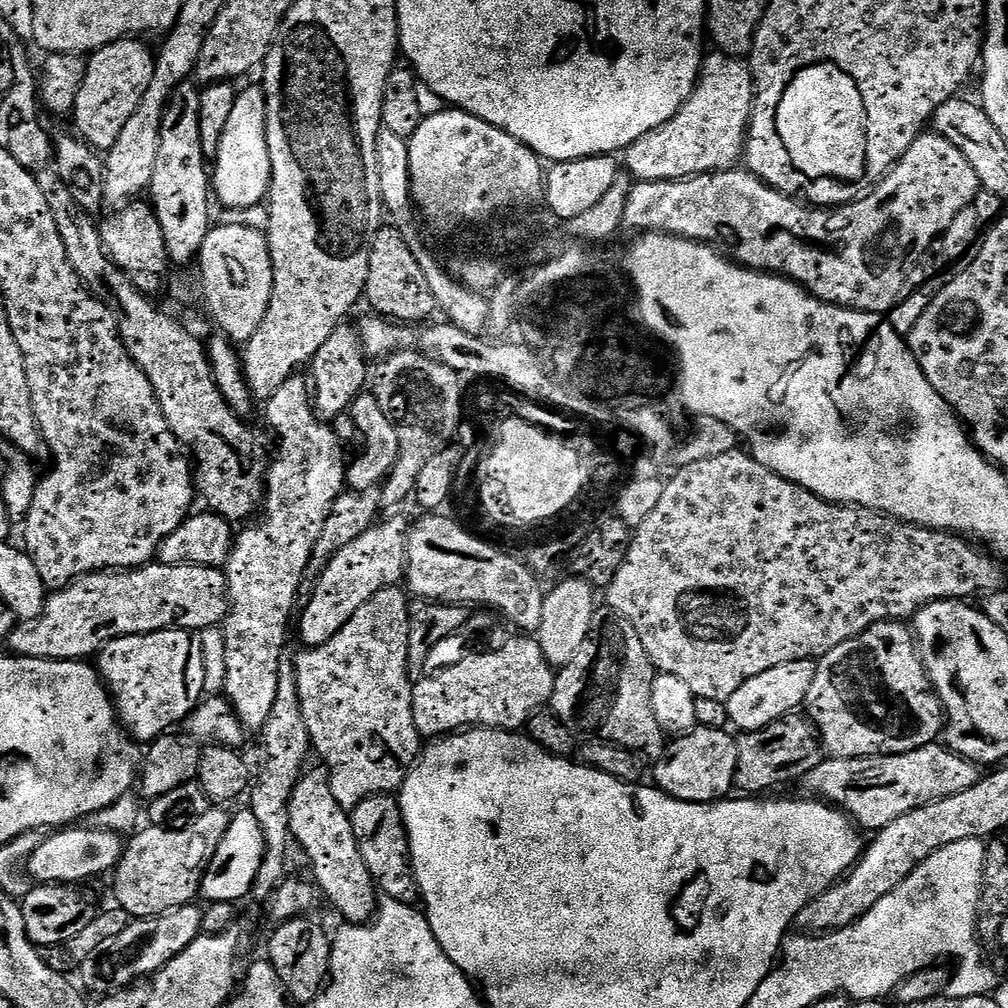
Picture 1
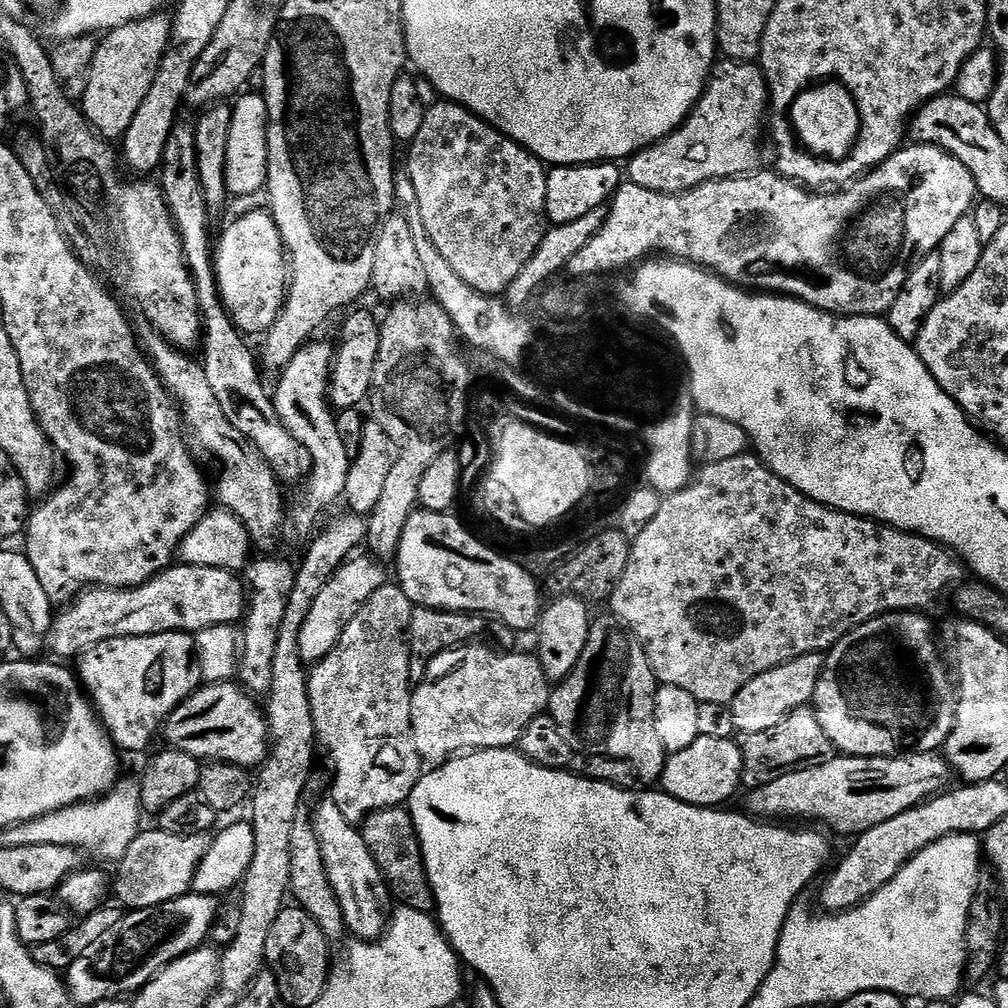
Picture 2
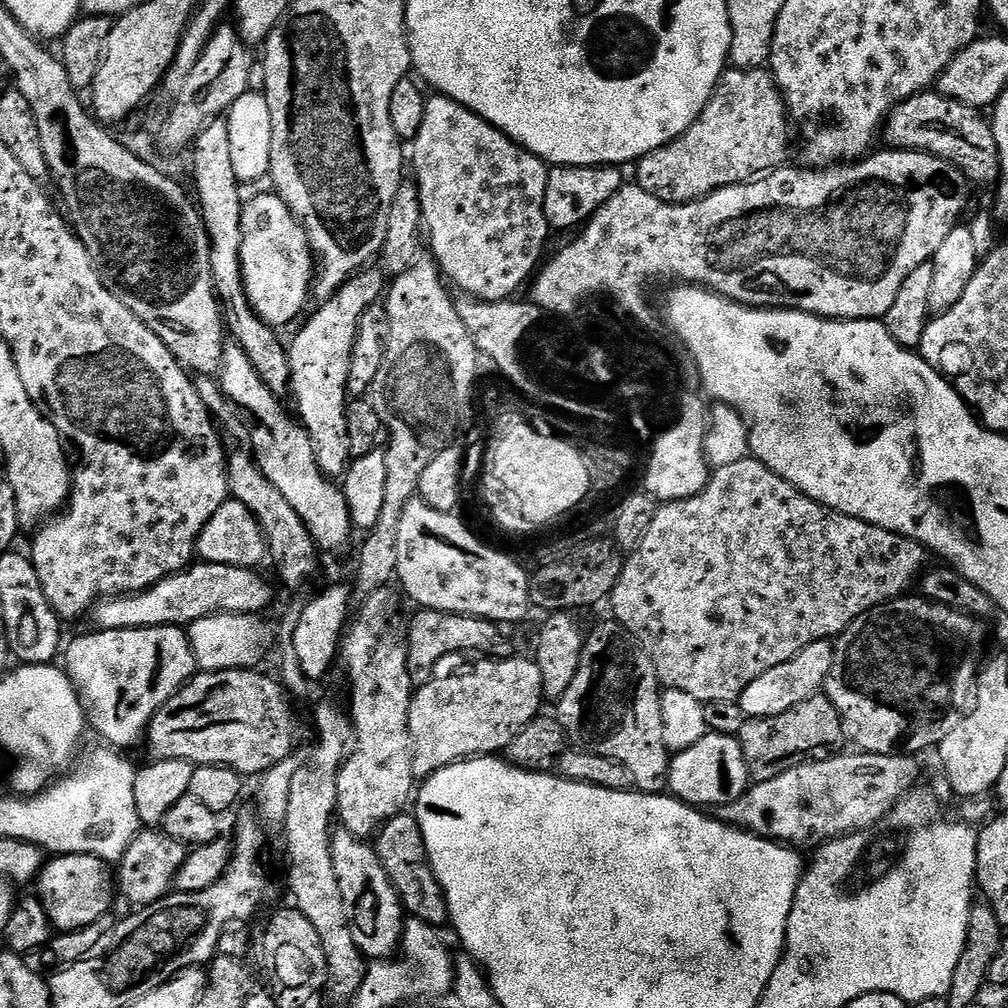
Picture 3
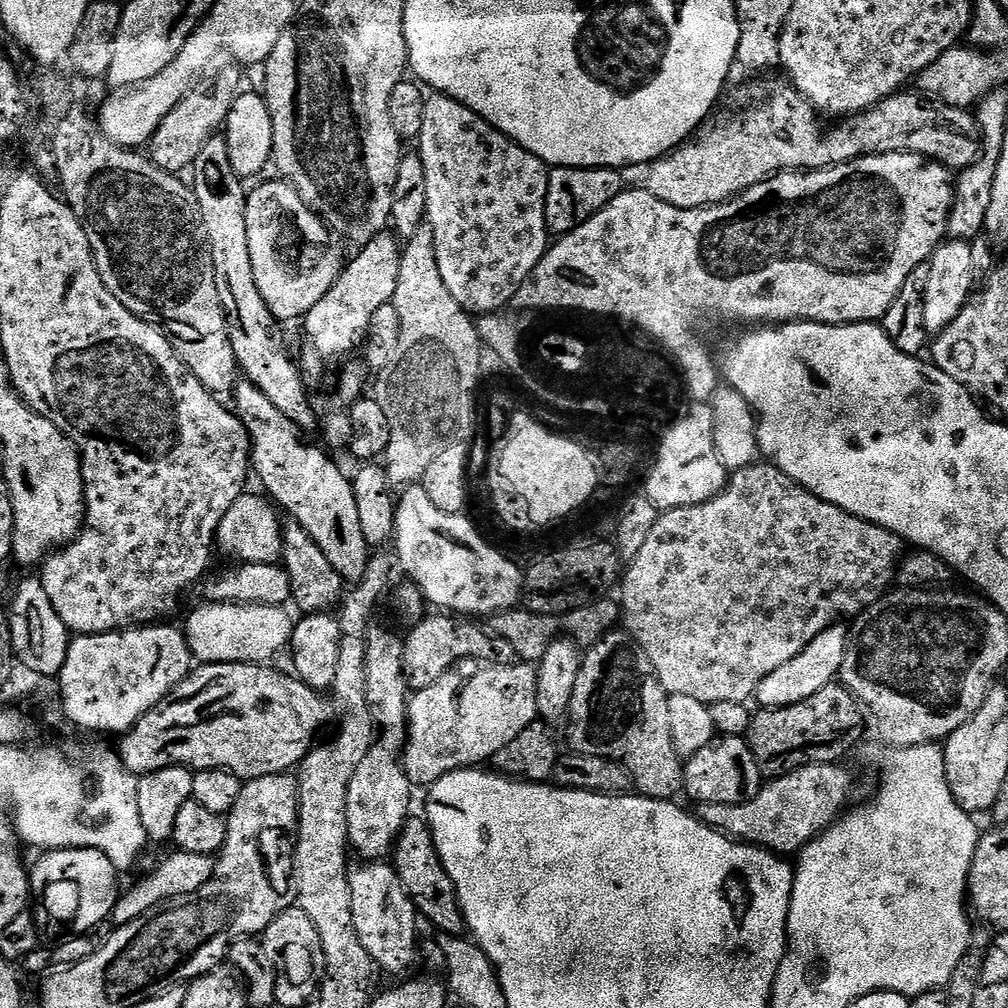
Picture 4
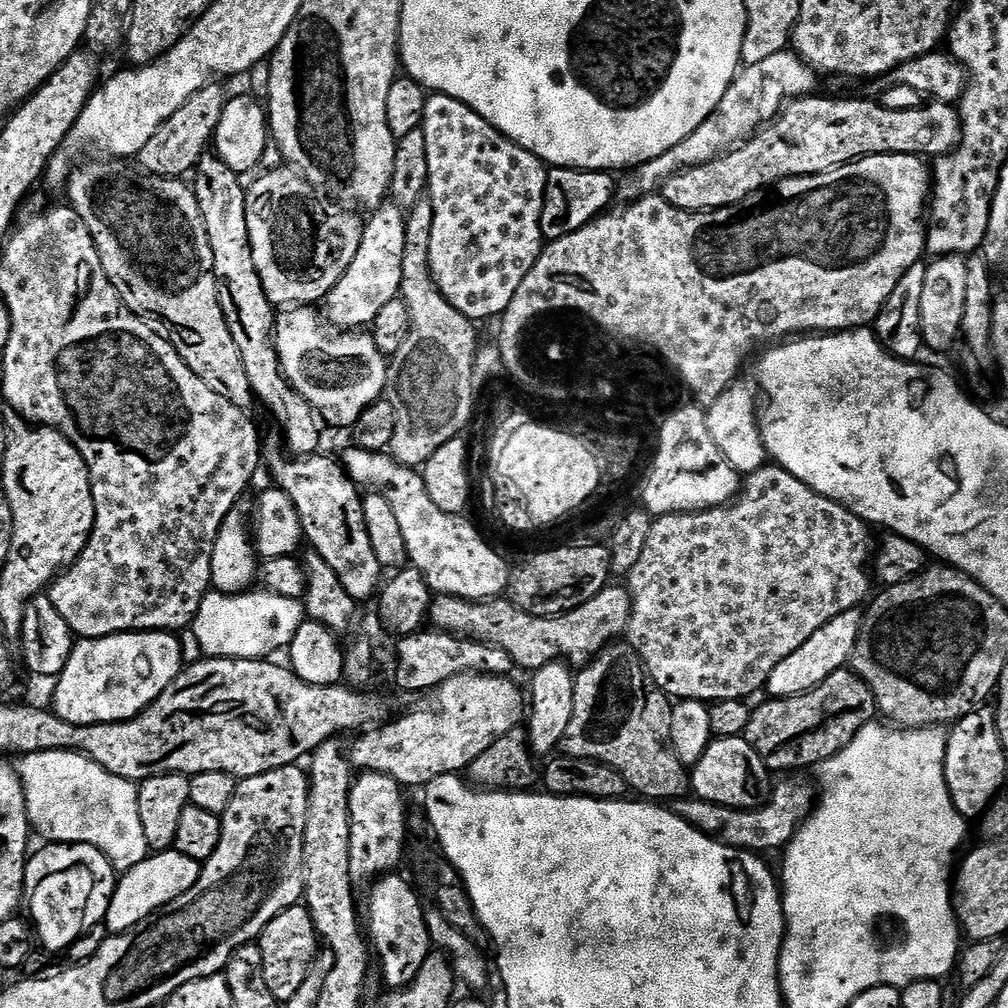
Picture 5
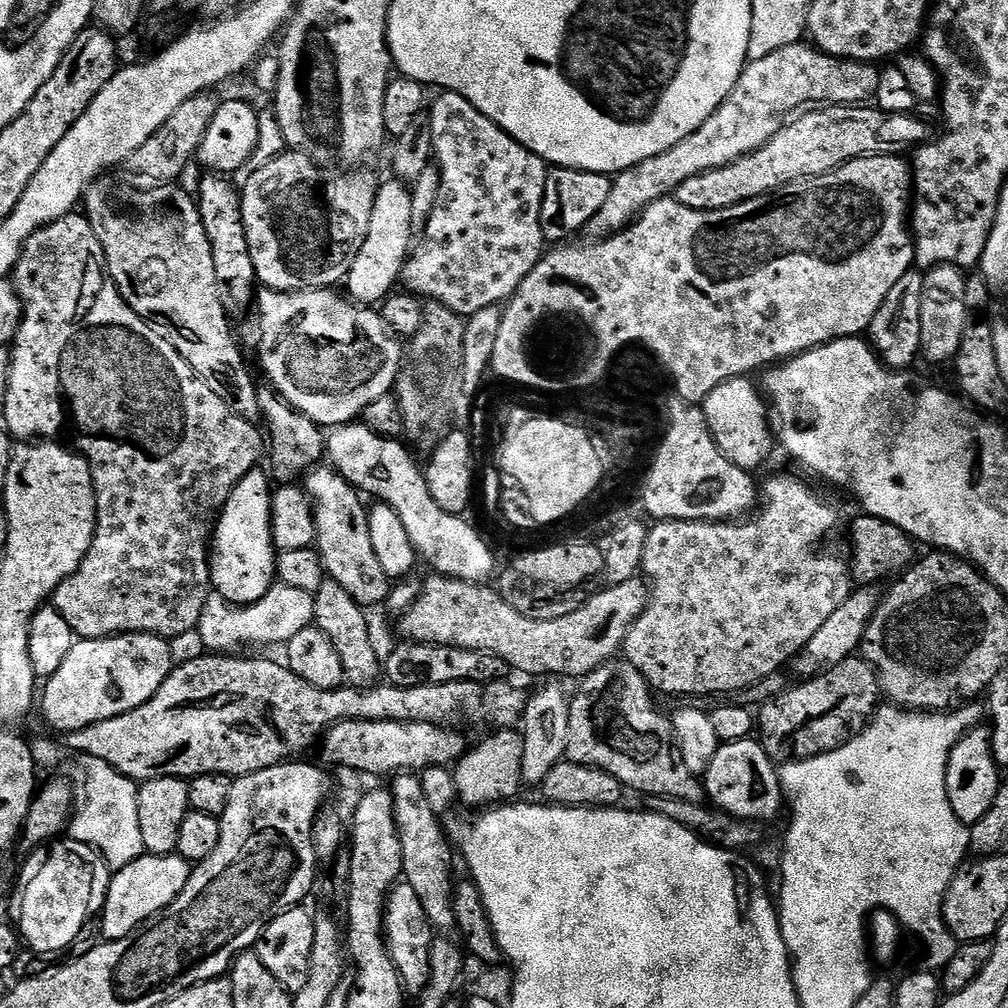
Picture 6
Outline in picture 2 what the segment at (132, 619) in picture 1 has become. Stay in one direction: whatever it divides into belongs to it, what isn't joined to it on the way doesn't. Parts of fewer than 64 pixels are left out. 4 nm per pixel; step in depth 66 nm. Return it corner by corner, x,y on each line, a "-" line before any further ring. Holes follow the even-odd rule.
183,562
159,572
145,584
136,588
102,588
93,586
80,593
70,604
65,604
55,613
52,622
52,633
48,636
47,647
52,648
53,657
79,657
81,652
98,646
98,642
106,642
110,638
123,636
149,636
150,634
166,634
167,632
187,632
197,634
208,627
222,624
236,626
246,615
246,584
237,573
222,570
214,566
194,566

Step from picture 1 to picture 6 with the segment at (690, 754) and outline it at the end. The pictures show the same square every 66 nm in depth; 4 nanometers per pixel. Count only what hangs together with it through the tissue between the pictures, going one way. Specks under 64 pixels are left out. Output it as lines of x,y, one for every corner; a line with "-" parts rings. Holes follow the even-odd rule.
752,738
721,744
714,754
714,762
710,762
702,774
702,783
707,799
719,811
729,812
738,820
772,820
779,814
780,807
786,804
777,765
768,757
763,746

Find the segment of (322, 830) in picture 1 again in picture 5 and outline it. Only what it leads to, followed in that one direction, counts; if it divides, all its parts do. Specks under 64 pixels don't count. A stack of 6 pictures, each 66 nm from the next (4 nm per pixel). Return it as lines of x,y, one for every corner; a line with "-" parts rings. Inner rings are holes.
400,874
381,876
371,888
368,916
366,912
366,932
370,937
375,959
376,956
380,959
384,980
389,984
387,987
392,990
404,988
416,977
418,970
422,970
422,962
426,962
428,955
434,951
432,939
426,930
425,905
420,904
421,893
415,887
412,889

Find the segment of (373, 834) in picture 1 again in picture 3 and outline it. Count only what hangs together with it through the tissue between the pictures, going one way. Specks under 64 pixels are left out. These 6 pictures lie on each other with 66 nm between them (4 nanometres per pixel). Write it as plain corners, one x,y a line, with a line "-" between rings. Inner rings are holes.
405,810
387,820
374,837
374,847
390,882
394,882
394,890
398,890
398,898
402,902
405,913
411,919
421,920
433,926
447,925
448,903
434,870
428,865
422,830
418,826
415,815

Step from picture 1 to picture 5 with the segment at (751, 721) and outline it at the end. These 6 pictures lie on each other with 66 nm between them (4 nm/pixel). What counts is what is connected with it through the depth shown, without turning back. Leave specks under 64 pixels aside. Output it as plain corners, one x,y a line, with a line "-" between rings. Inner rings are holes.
851,608
838,614
838,618
830,618
830,622
826,622
826,626
822,626
822,630
818,630
818,634
810,634
810,642
802,642
802,646
798,646
798,650
794,650
794,654
790,654
790,658
782,658
782,662
778,662
778,666
774,666
774,670
768,676
767,695
772,698
797,696
826,682
826,678
830,678
830,674
845,667
851,661
852,651
858,642
861,619
861,609

